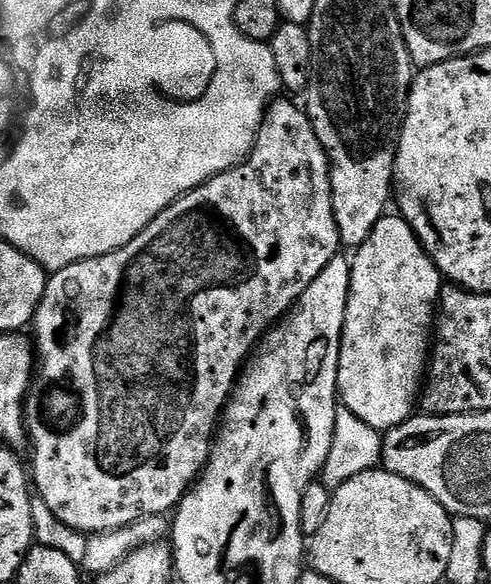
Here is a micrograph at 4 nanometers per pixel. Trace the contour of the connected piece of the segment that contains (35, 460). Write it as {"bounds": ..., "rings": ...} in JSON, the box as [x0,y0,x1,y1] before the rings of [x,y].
{"bounds":[23,96,341,536],"rings":[[[287,96],[276,98],[265,112],[261,128],[255,137],[255,147],[238,166],[235,166],[232,170],[221,172],[204,182],[200,182],[197,188],[193,188],[189,193],[181,195],[176,202],[169,204],[169,208],[161,211],[138,236],[133,240],[129,240],[129,244],[125,244],[113,252],[102,254],[96,258],[70,262],[65,268],[54,271],[48,277],[43,299],[39,301],[39,307],[33,319],[33,331],[35,330],[33,342],[37,347],[37,365],[34,367],[33,377],[30,379],[29,389],[23,404],[23,421],[27,428],[29,447],[31,446],[29,478],[33,483],[34,493],[49,506],[53,515],[57,516],[57,519],[61,520],[61,523],[68,525],[69,528],[79,530],[80,533],[88,536],[90,534],[121,529],[123,526],[136,522],[140,518],[147,518],[151,515],[166,515],[168,512],[174,511],[184,494],[191,489],[195,479],[203,473],[203,468],[207,464],[207,458],[211,455],[213,439],[221,421],[223,408],[227,404],[227,399],[231,397],[231,391],[235,389],[236,381],[241,373],[241,367],[246,363],[249,355],[254,351],[263,335],[294,306],[295,301],[305,292],[305,288],[309,288],[309,284],[313,284],[313,280],[317,280],[317,276],[321,276],[325,264],[329,264],[329,260],[333,260],[340,253],[341,243],[339,241],[339,233],[337,232],[337,220],[333,212],[333,200],[331,199],[331,162],[327,159],[327,153],[321,144],[321,140],[317,140],[317,132],[313,128],[311,117],[307,115],[306,109],[300,103],[298,106],[295,102],[298,101],[292,100]]]}

